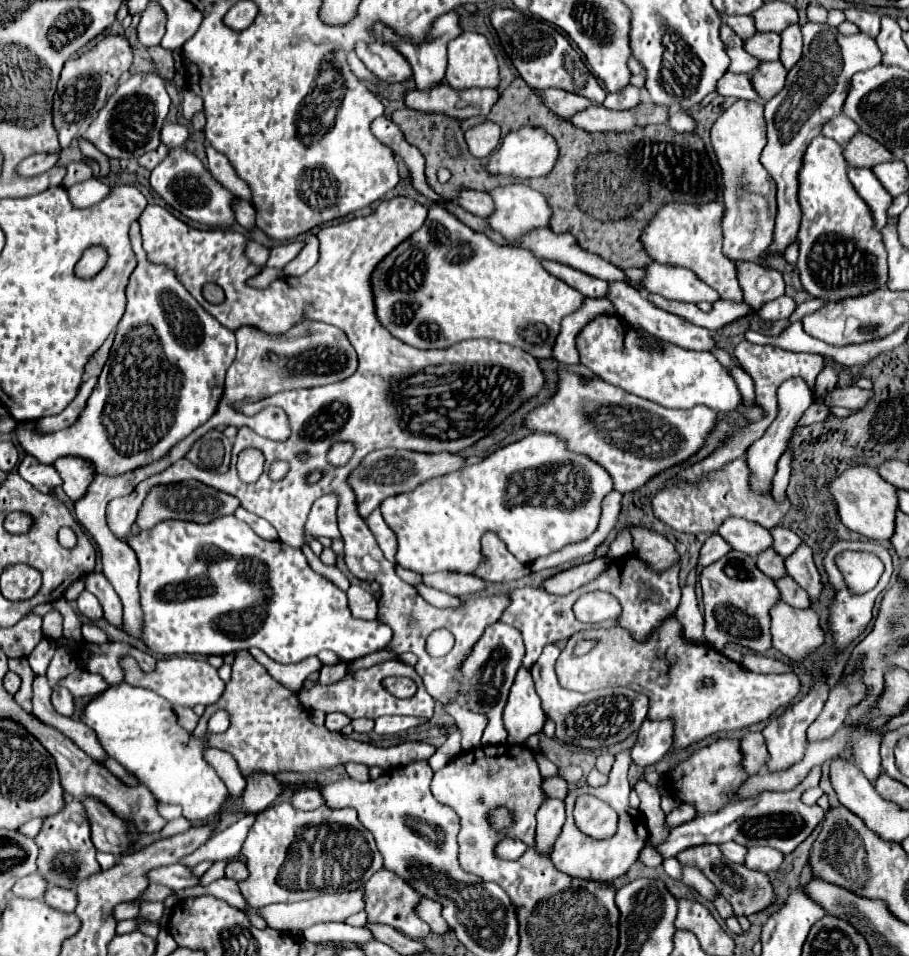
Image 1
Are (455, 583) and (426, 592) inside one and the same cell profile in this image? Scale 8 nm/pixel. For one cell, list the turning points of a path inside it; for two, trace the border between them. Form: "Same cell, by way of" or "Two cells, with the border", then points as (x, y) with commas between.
Two cells, with the border (422, 582), (425, 586), (463, 599)

